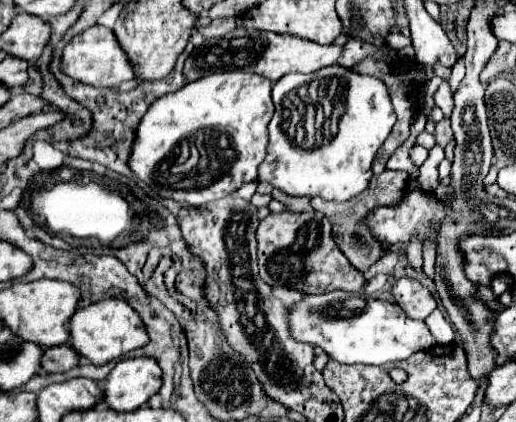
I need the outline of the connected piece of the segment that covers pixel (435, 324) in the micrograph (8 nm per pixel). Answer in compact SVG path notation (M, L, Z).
M435 309L435 311L425 319L425 325L429 327L429 331L431 331L431 335L435 337L437 343L447 345L447 343L453 343L453 341L455 341L455 331L453 331L451 323L443 317L443 313L441 313L439 309Z

